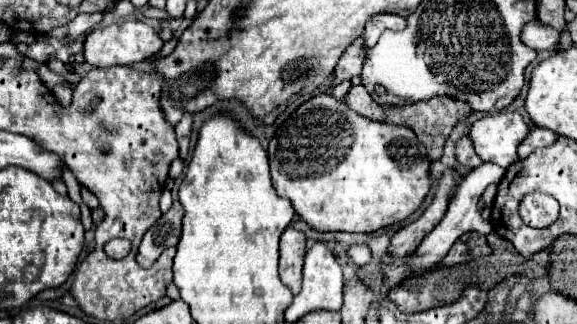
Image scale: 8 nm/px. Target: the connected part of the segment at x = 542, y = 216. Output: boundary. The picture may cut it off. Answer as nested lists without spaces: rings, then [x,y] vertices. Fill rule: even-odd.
[[[532,192],[520,202],[520,218],[532,228],[546,228],[558,218],[558,202],[548,194]]]

